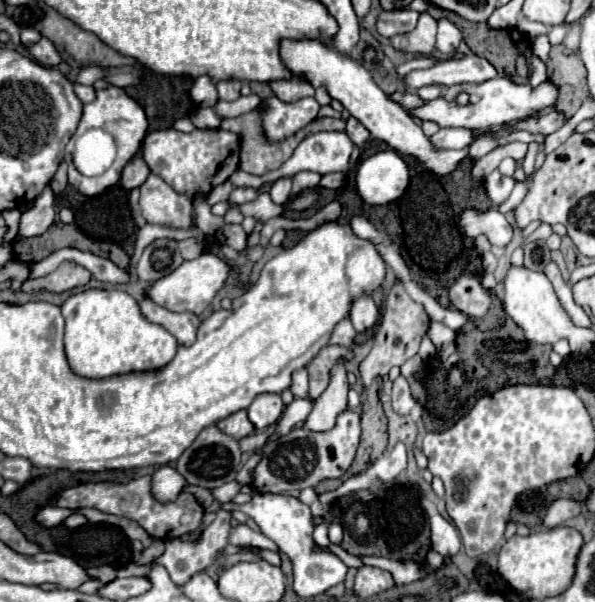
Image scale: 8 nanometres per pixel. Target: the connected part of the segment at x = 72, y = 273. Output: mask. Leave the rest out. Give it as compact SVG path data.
M62 262L52 274L36 278L36 280L26 280L22 284L22 290L28 294L38 294L38 292L52 292L52 294L60 294L78 286L88 284L88 280L92 278L92 274L78 266L76 262Z

